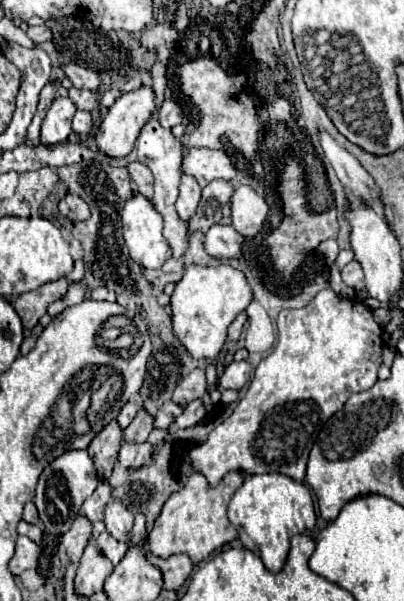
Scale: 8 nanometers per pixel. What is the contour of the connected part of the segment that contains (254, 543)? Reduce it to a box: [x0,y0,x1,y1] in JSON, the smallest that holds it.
[228,474,316,574]

